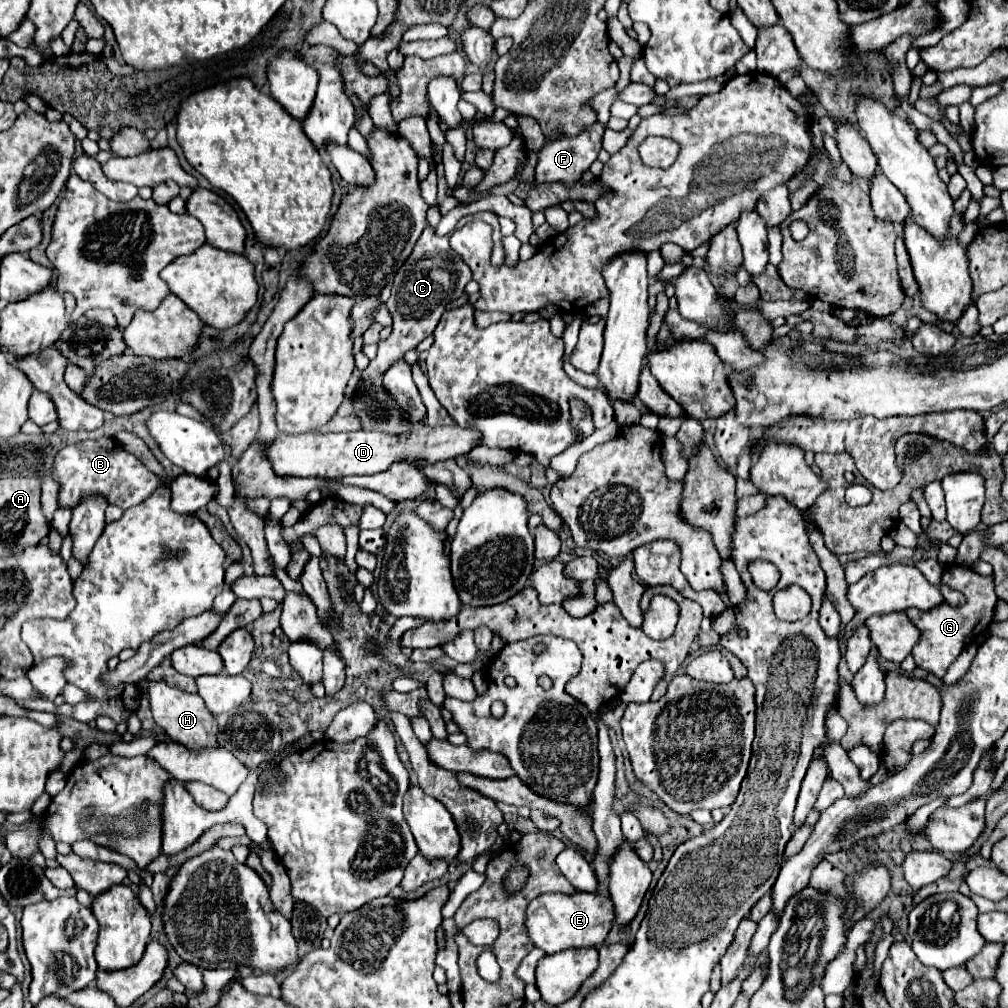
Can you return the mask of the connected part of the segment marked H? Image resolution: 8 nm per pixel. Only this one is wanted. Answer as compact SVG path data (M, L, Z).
M149 682L149 698L151 698L151 712L153 712L155 724L161 726L171 740L183 744L189 750L219 748L219 742L217 742L219 728L217 728L215 716L207 710L207 706L203 706L203 700L199 698L199 694L181 692L179 688L167 686L165 682Z

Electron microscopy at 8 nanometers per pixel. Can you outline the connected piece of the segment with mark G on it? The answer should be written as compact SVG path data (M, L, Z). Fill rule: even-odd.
M961 564L945 566L941 578L943 578L945 586L949 586L951 590L957 590L965 596L965 604L949 606L947 602L941 602L939 606L931 608L929 612L921 612L917 608L905 610L909 620L921 630L921 640L913 648L915 662L919 668L933 672L937 678L943 678L947 668L959 658L963 648L967 644L971 644L973 638L977 638L979 634L983 634L989 628L989 624L993 620L993 608L997 602L997 594L993 590L991 576L981 576L969 566L961 566Z

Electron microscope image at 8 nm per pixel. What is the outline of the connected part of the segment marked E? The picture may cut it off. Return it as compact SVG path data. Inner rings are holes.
M575 892L575 894L543 894L531 900L527 908L527 932L531 942L545 950L547 954L555 954L567 948L587 948L599 946L607 938L613 926L615 910L609 896L601 892Z

